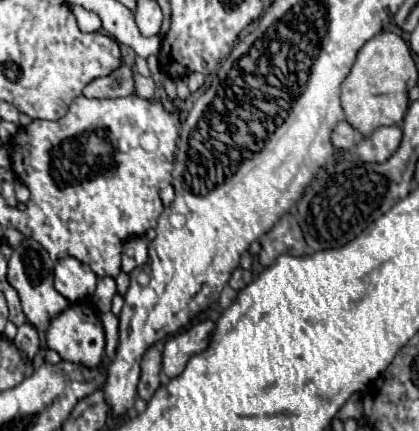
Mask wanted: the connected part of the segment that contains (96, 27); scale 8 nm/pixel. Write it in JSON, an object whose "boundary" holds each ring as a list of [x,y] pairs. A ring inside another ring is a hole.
{"boundary":[[[73,10],[73,14],[83,32],[99,32],[101,30],[101,18],[97,18],[97,14],[93,14],[89,10]]]}

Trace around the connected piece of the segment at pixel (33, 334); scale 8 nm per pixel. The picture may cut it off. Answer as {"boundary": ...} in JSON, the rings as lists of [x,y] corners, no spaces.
{"boundary":[[[25,322],[25,324],[21,324],[17,328],[17,336],[15,336],[13,344],[21,352],[25,352],[29,358],[33,358],[39,352],[39,334],[37,334],[37,330],[29,322]]]}

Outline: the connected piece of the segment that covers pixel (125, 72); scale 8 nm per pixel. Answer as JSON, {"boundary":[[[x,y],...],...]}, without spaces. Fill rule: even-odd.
{"boundary":[[[123,64],[113,74],[105,78],[97,78],[91,84],[87,84],[83,90],[83,96],[85,98],[119,98],[119,96],[131,96],[133,92],[135,92],[133,70]]]}

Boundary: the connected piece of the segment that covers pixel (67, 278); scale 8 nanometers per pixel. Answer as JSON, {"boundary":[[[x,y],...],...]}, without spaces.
{"boundary":[[[73,256],[61,258],[55,264],[55,290],[69,302],[79,302],[95,292],[97,276],[89,266]]]}

